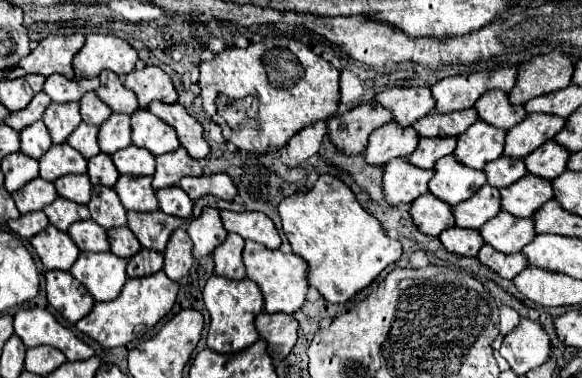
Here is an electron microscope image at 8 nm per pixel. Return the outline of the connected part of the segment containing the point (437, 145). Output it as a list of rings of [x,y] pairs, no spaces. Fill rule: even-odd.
[[[444,137],[444,141],[432,141],[432,139],[420,139],[416,151],[406,157],[406,161],[420,169],[434,169],[434,163],[440,157],[446,157],[454,153],[456,137]]]

